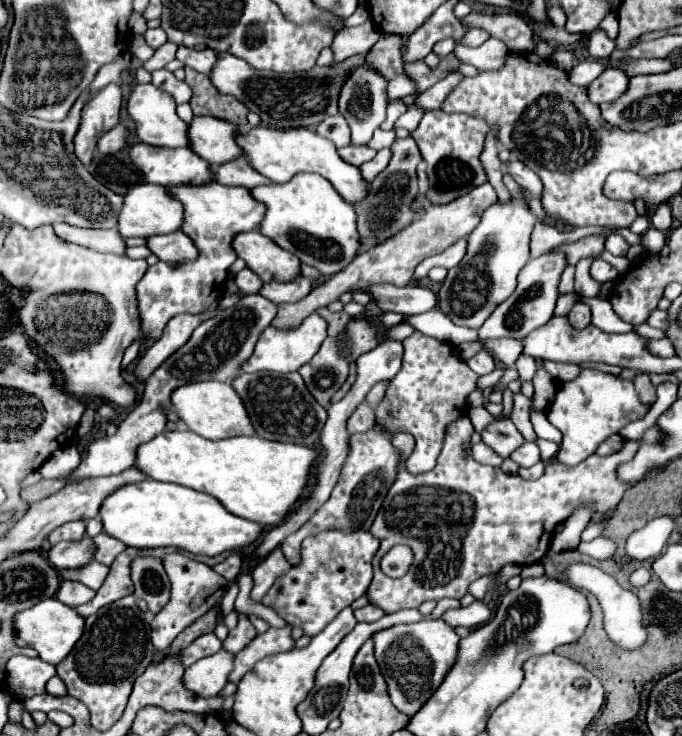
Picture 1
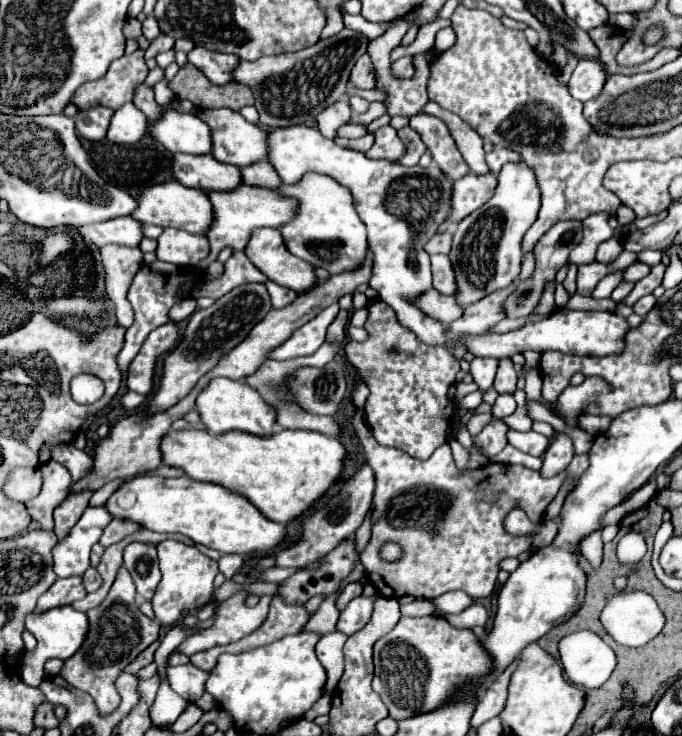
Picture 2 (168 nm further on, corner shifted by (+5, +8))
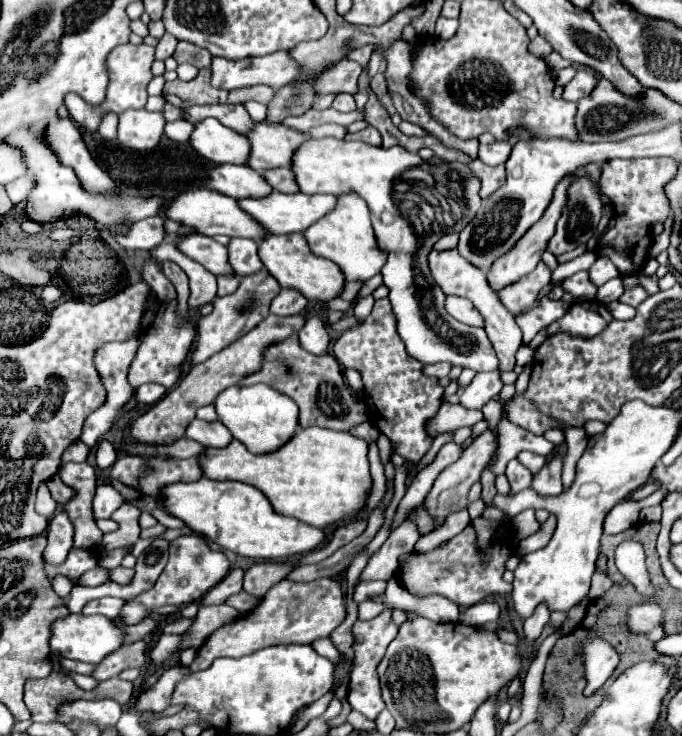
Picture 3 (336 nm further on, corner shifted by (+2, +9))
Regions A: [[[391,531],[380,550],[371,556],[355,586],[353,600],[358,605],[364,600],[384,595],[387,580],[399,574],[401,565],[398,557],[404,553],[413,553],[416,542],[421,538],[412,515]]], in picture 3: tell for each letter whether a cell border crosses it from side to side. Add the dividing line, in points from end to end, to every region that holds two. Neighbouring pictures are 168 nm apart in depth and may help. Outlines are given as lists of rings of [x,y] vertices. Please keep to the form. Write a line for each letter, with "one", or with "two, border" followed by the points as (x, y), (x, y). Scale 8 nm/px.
A: two, border (359, 581), (369, 579), (386, 581)

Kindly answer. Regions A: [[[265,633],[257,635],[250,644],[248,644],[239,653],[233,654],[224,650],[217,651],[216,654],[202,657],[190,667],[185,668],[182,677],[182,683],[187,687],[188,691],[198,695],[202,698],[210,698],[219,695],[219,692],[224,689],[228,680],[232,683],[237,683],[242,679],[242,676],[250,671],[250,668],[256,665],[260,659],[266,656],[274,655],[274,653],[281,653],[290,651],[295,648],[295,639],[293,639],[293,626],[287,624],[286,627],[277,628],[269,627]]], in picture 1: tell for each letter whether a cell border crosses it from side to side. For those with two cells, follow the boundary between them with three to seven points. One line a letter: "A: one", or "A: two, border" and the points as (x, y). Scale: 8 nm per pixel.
A: two, border (234, 654), (232, 667), (227, 675), (228, 679)

